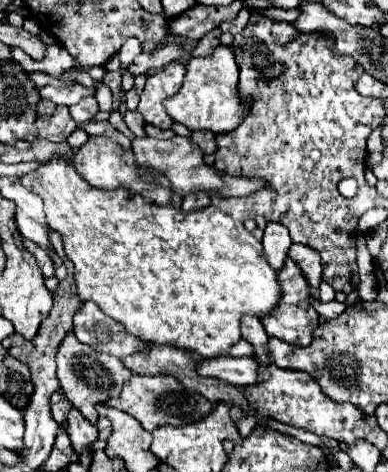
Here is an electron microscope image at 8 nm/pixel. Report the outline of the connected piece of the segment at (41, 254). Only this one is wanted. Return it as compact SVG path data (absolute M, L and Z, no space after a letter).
M23 239L23 247L35 257L35 261L37 261L37 265L39 265L39 269L41 269L41 275L43 275L43 277L53 277L55 263L53 263L51 255L47 253L47 249L43 249L43 247L39 247L37 243L27 241L27 239Z

